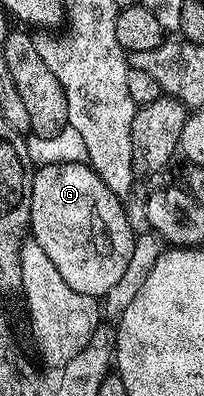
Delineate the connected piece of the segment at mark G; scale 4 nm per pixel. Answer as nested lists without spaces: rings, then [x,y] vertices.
[[[87,163],[82,164],[58,164],[58,165],[42,165],[37,167],[32,174],[32,193],[30,194],[30,236],[38,242],[38,246],[42,246],[42,250],[46,250],[46,255],[50,257],[50,262],[54,262],[54,267],[58,270],[58,274],[62,274],[62,279],[66,281],[66,286],[78,290],[78,294],[86,294],[87,296],[95,296],[104,298],[112,286],[118,286],[118,278],[122,278],[122,274],[126,274],[126,265],[130,262],[130,254],[134,250],[134,242],[136,236],[132,232],[132,224],[128,221],[128,216],[124,213],[121,197],[114,195],[106,186],[106,182],[102,182],[102,178],[98,178],[98,174]]]

